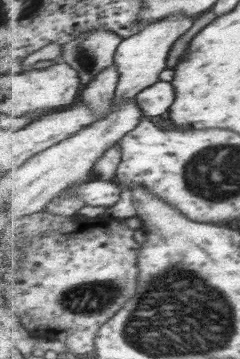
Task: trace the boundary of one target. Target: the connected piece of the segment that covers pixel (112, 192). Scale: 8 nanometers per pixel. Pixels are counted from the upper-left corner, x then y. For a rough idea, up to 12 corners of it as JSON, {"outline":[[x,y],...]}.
{"outline":[[92,179],[66,195],[86,205],[111,207],[121,199],[116,180]]}

